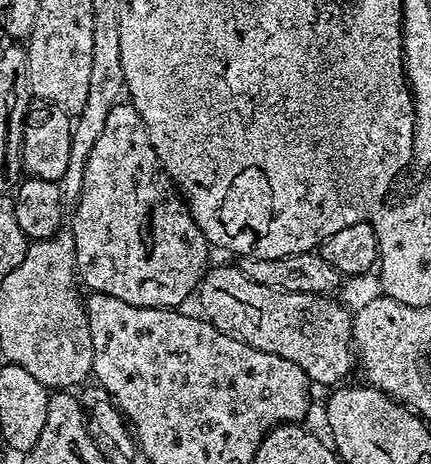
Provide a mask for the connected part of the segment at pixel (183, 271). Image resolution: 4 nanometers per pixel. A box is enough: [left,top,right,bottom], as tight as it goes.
[71,102,211,307]

